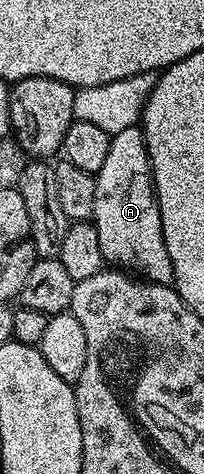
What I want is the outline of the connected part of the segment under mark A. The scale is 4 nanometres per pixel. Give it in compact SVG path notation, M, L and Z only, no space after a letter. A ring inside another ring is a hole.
M139 125L122 128L122 132L112 135L110 153L94 177L94 212L90 221L98 232L105 263L145 282L172 286L174 264L170 264L166 252L156 185L152 183L152 165L144 143L144 131Z

